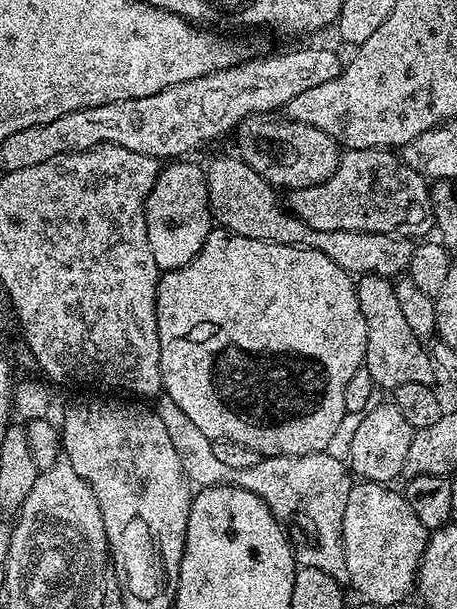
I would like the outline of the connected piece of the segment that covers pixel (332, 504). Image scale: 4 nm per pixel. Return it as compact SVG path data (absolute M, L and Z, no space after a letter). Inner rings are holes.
M161 394L155 400L154 410L162 417L166 433L170 433L170 441L178 453L178 461L182 461L189 483L197 488L250 489L250 493L266 501L270 513L274 513L282 525L300 523L300 531L290 535L300 567L322 569L322 573L330 573L330 577L341 585L349 584L342 545L342 513L346 513L346 501L350 498L354 479L345 460L330 457L327 451L305 455L269 455L261 457L258 465L250 465L250 469L234 469L225 465L219 457L214 457L212 440L202 433L202 429L198 429L198 425L194 425L194 421L190 421L190 417L186 417L186 413L182 413L182 409L178 409L169 395Z

